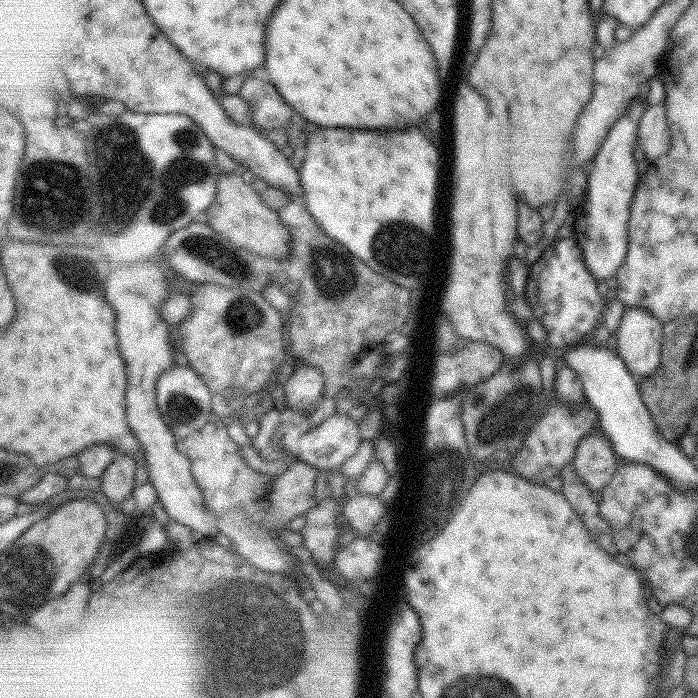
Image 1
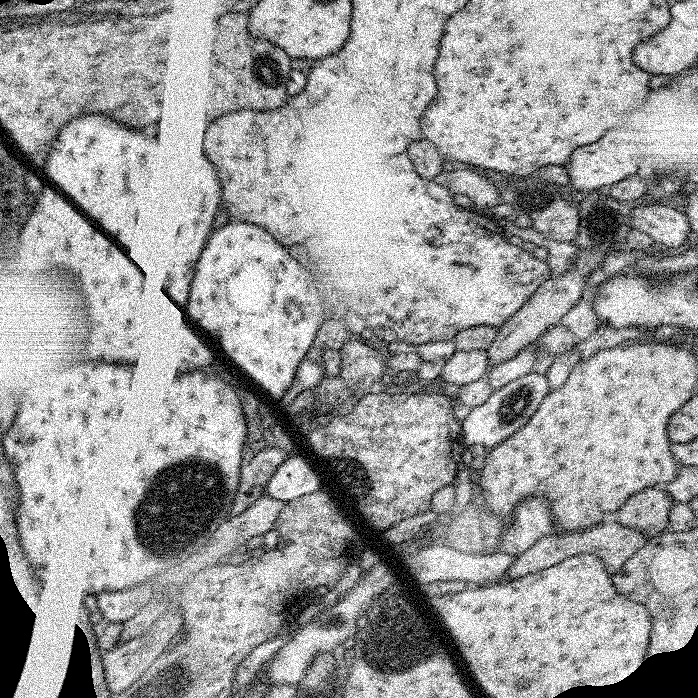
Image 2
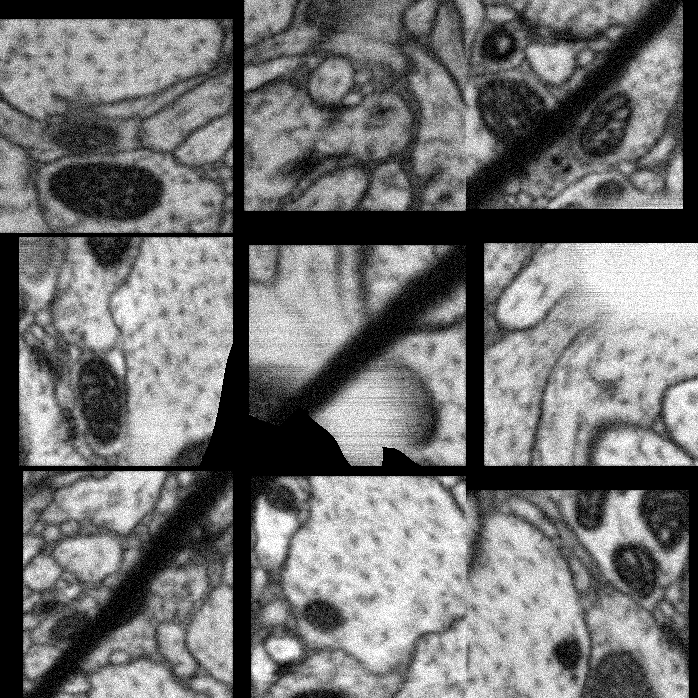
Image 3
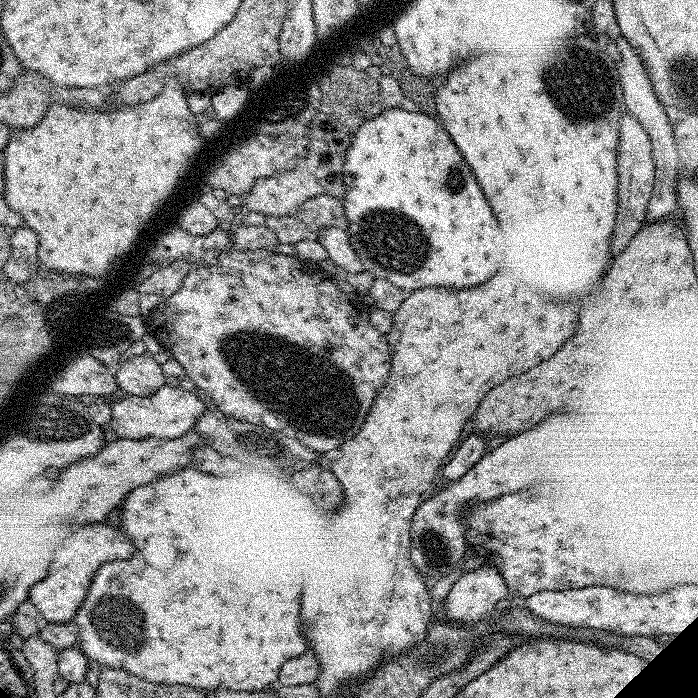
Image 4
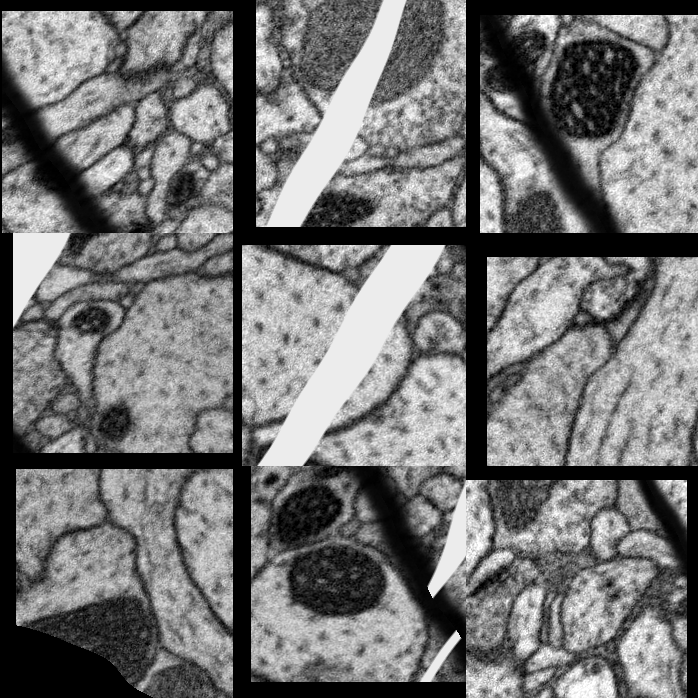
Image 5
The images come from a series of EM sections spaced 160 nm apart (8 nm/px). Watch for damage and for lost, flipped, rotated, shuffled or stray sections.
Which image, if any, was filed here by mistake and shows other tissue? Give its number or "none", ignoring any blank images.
none

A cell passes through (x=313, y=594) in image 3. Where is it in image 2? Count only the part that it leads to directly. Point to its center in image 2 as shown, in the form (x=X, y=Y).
(x=595, y=443)

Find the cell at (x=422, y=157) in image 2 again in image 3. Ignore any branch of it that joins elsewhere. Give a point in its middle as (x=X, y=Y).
(x=23, y=130)

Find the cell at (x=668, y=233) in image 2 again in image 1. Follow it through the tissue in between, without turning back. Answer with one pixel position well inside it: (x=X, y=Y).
(x=369, y=558)

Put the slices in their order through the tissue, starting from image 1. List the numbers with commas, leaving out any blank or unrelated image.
1, 5, 3, 4, 2

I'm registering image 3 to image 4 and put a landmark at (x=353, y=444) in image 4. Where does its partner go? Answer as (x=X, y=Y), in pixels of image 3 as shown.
(x=50, y=159)

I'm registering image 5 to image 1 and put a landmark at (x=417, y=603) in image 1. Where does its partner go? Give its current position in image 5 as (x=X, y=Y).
(x=92, y=45)

